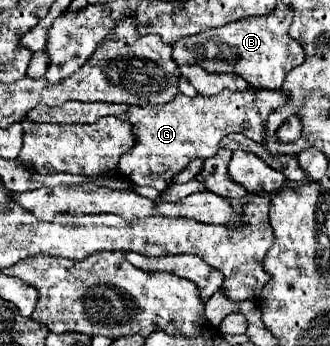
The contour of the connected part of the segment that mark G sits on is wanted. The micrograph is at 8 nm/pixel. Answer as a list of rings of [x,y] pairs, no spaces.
[[[246,89],[246,91],[222,91],[218,95],[196,95],[186,97],[180,95],[168,105],[154,105],[154,107],[132,107],[124,103],[108,105],[108,103],[67,101],[60,107],[38,105],[28,113],[26,119],[34,123],[96,123],[100,117],[114,115],[124,121],[130,121],[136,129],[138,143],[134,149],[128,151],[126,157],[120,157],[118,171],[130,177],[136,185],[150,185],[158,191],[166,189],[172,183],[172,177],[180,173],[190,161],[194,159],[208,159],[216,153],[218,143],[222,137],[230,133],[242,133],[248,139],[262,145],[266,121],[272,111],[282,107],[288,101],[286,91],[268,91],[268,89]]]

